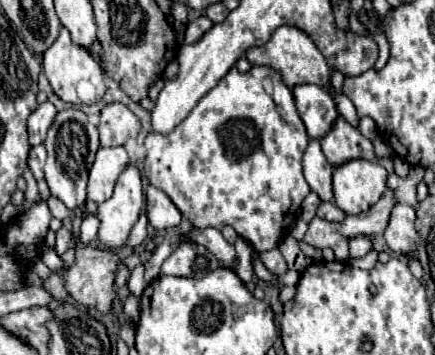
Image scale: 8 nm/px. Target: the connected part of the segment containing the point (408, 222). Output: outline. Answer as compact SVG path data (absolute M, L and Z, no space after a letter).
M395 204L389 226L383 236L393 252L411 258L413 248L419 246L419 232L415 228L415 210L405 204Z

